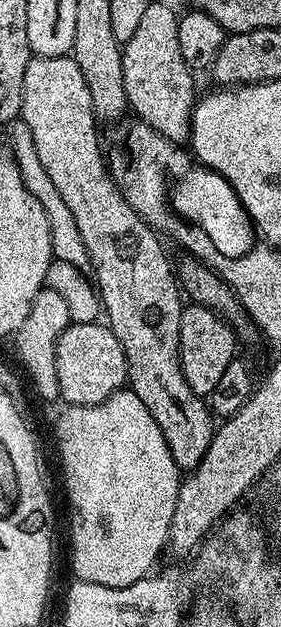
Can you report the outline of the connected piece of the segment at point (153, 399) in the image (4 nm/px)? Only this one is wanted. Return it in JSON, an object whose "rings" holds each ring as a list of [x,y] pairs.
{"rings":[[[38,55],[30,58],[23,78],[19,119],[31,129],[40,164],[47,171],[47,176],[51,177],[51,182],[59,191],[59,196],[63,197],[64,204],[74,214],[79,234],[90,258],[91,275],[95,280],[96,292],[100,296],[100,306],[105,315],[109,314],[107,325],[115,333],[115,337],[119,337],[119,345],[123,345],[129,370],[128,390],[134,391],[139,401],[147,405],[147,413],[155,417],[155,425],[159,425],[163,441],[167,441],[167,449],[171,449],[171,457],[182,472],[188,473],[199,465],[203,453],[207,453],[207,445],[211,445],[215,430],[215,419],[208,402],[202,396],[196,395],[191,385],[187,385],[187,377],[183,377],[179,349],[183,292],[175,274],[174,264],[172,267],[165,256],[165,243],[127,203],[113,180],[106,152],[101,152],[101,143],[97,140],[99,120],[93,114],[91,89],[87,89],[87,81],[83,81],[83,69],[79,69],[72,57]]]}

